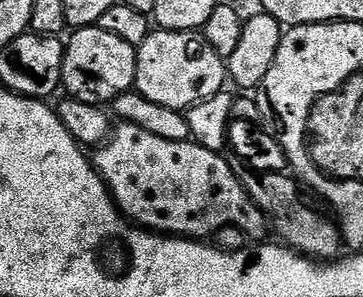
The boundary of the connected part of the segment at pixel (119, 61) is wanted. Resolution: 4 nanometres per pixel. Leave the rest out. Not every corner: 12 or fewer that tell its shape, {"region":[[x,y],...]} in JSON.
{"region":[[99,25],[66,39],[71,98],[110,105],[135,88],[136,48]]}

